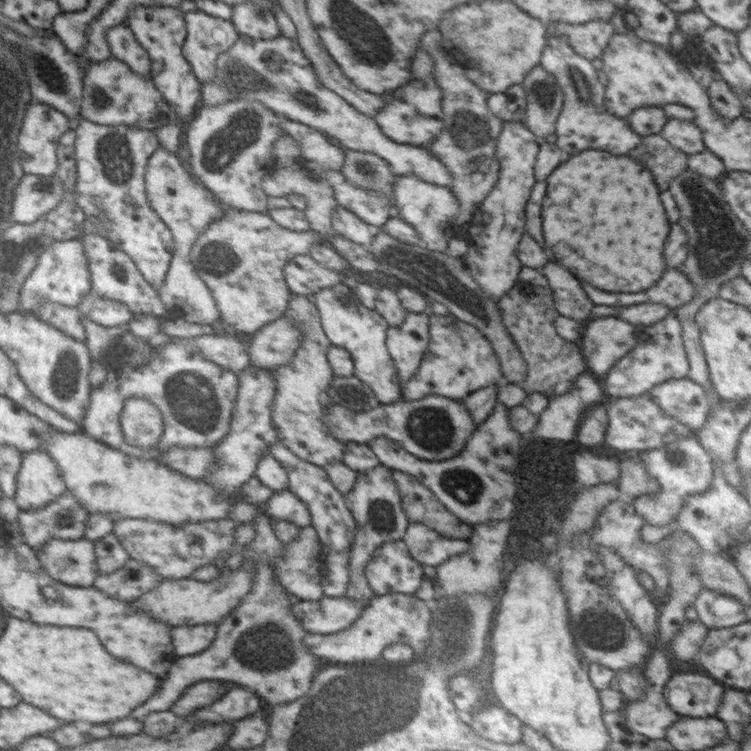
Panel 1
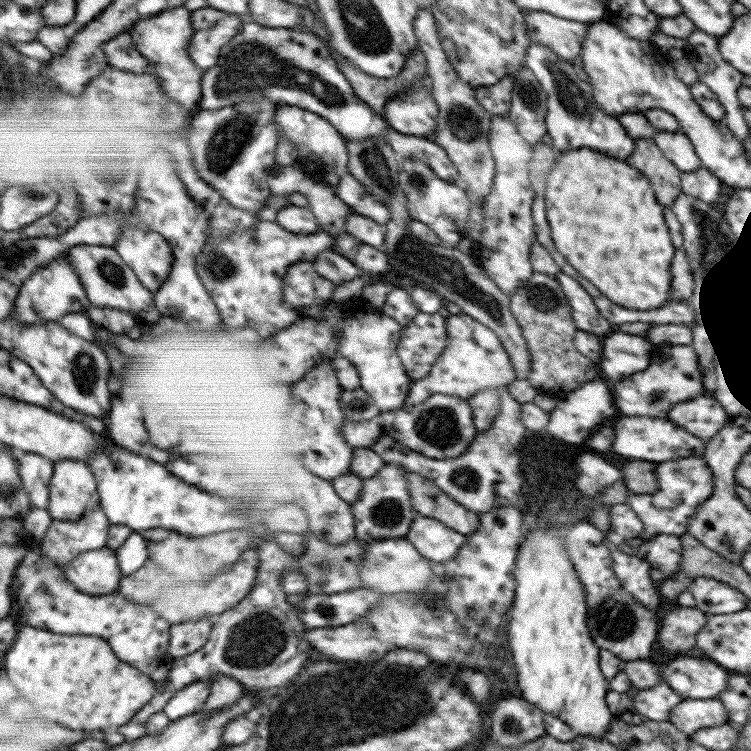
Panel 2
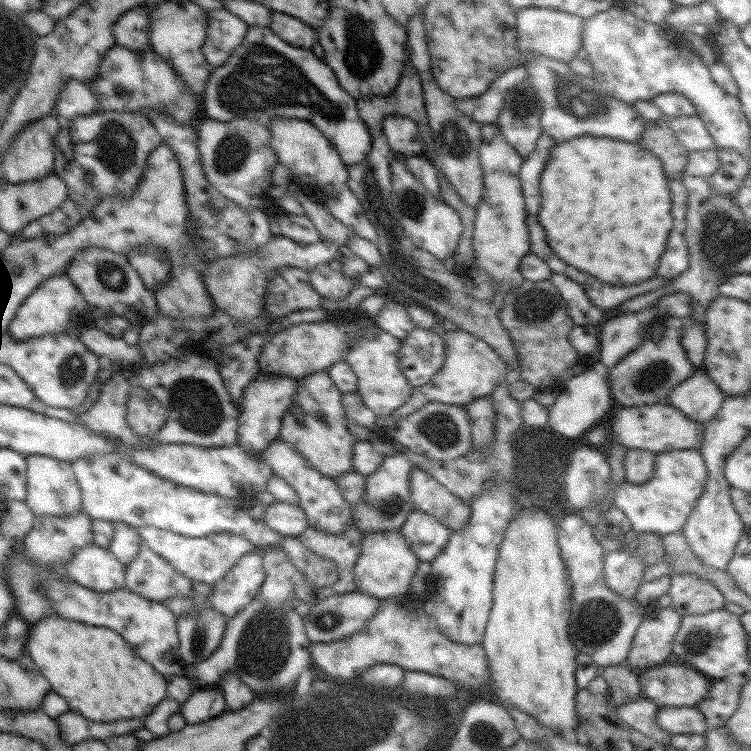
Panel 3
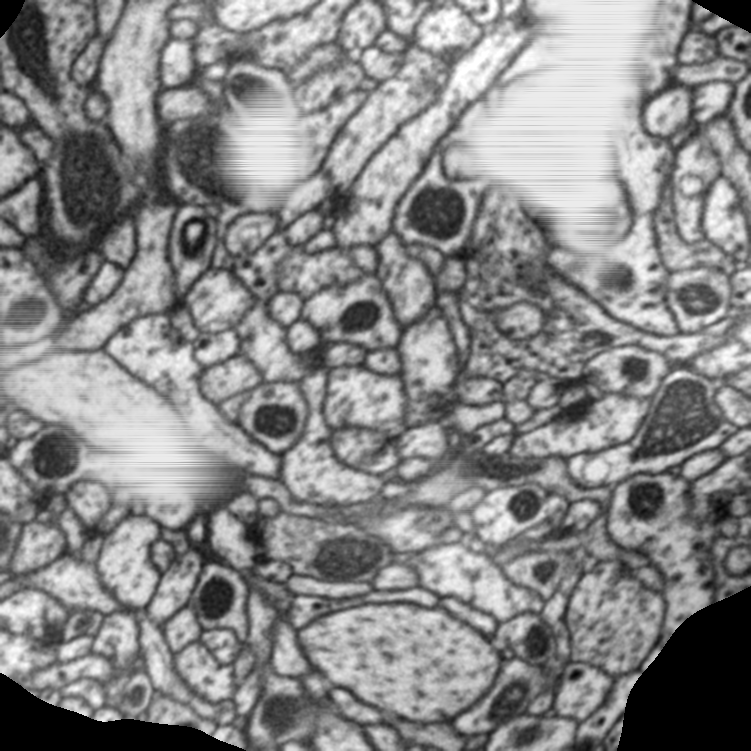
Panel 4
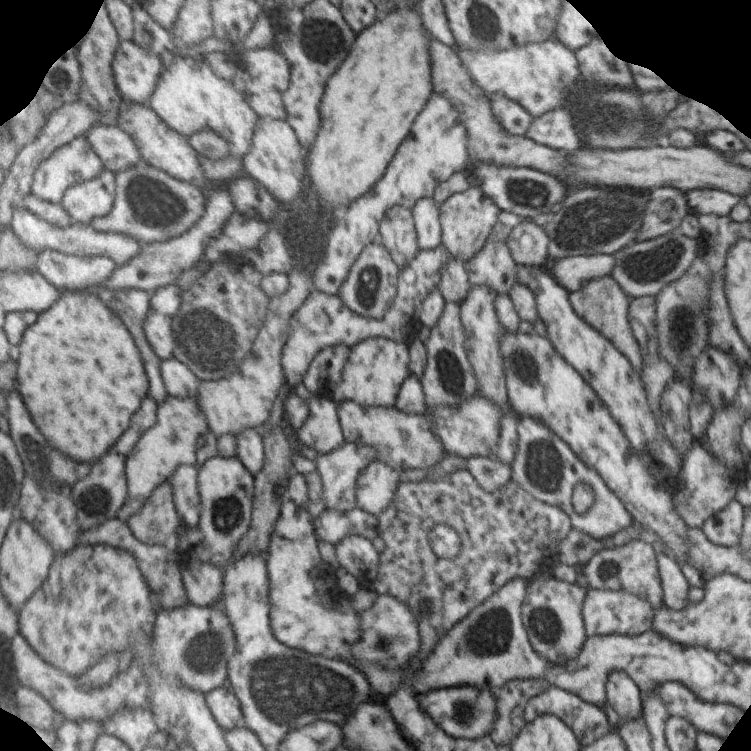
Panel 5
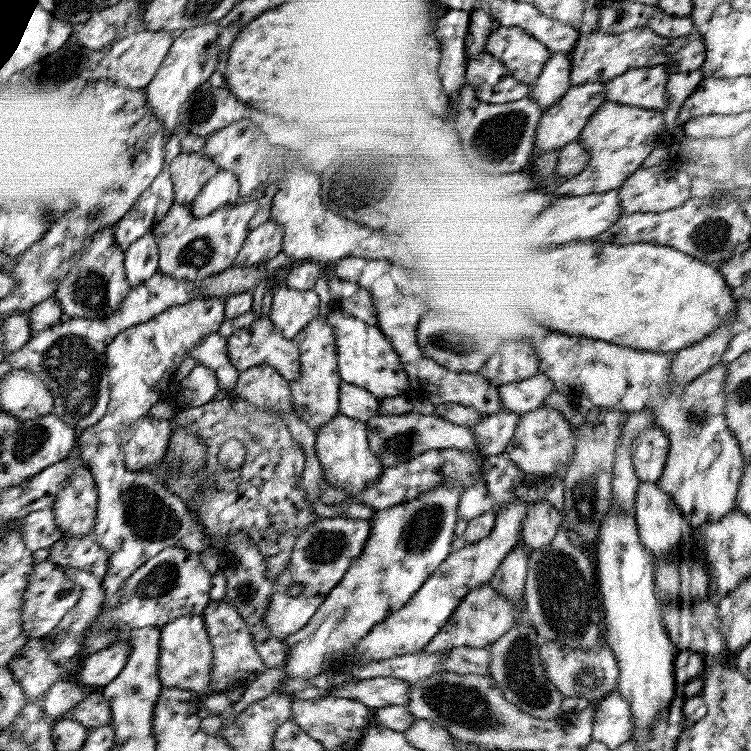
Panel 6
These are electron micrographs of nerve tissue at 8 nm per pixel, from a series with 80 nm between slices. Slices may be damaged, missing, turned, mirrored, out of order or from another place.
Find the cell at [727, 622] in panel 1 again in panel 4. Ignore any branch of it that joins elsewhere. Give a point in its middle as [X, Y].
[39, 543]

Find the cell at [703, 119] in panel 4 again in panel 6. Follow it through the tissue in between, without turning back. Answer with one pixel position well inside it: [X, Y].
[64, 695]

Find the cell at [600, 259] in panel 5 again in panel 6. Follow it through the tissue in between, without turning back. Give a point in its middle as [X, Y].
[511, 580]

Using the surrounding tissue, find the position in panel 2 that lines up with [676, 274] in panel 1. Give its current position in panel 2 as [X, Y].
[689, 298]

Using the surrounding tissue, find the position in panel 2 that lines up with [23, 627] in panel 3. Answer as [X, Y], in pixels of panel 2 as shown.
[6, 634]

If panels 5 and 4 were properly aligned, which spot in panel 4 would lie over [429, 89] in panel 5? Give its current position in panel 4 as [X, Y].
[94, 356]

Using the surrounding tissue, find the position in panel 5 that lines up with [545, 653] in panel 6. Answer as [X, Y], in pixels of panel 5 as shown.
[637, 241]

